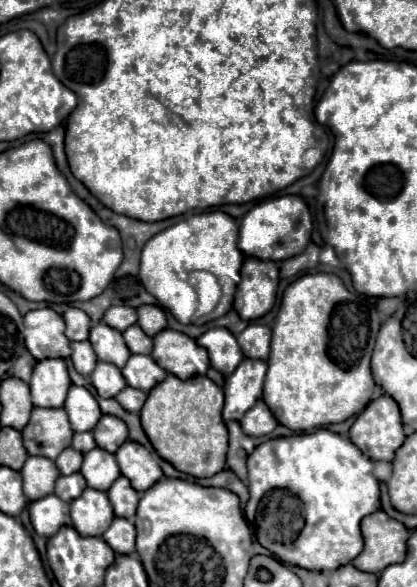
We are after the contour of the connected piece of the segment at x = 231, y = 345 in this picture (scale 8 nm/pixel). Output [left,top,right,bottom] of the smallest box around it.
[197,328,243,376]

